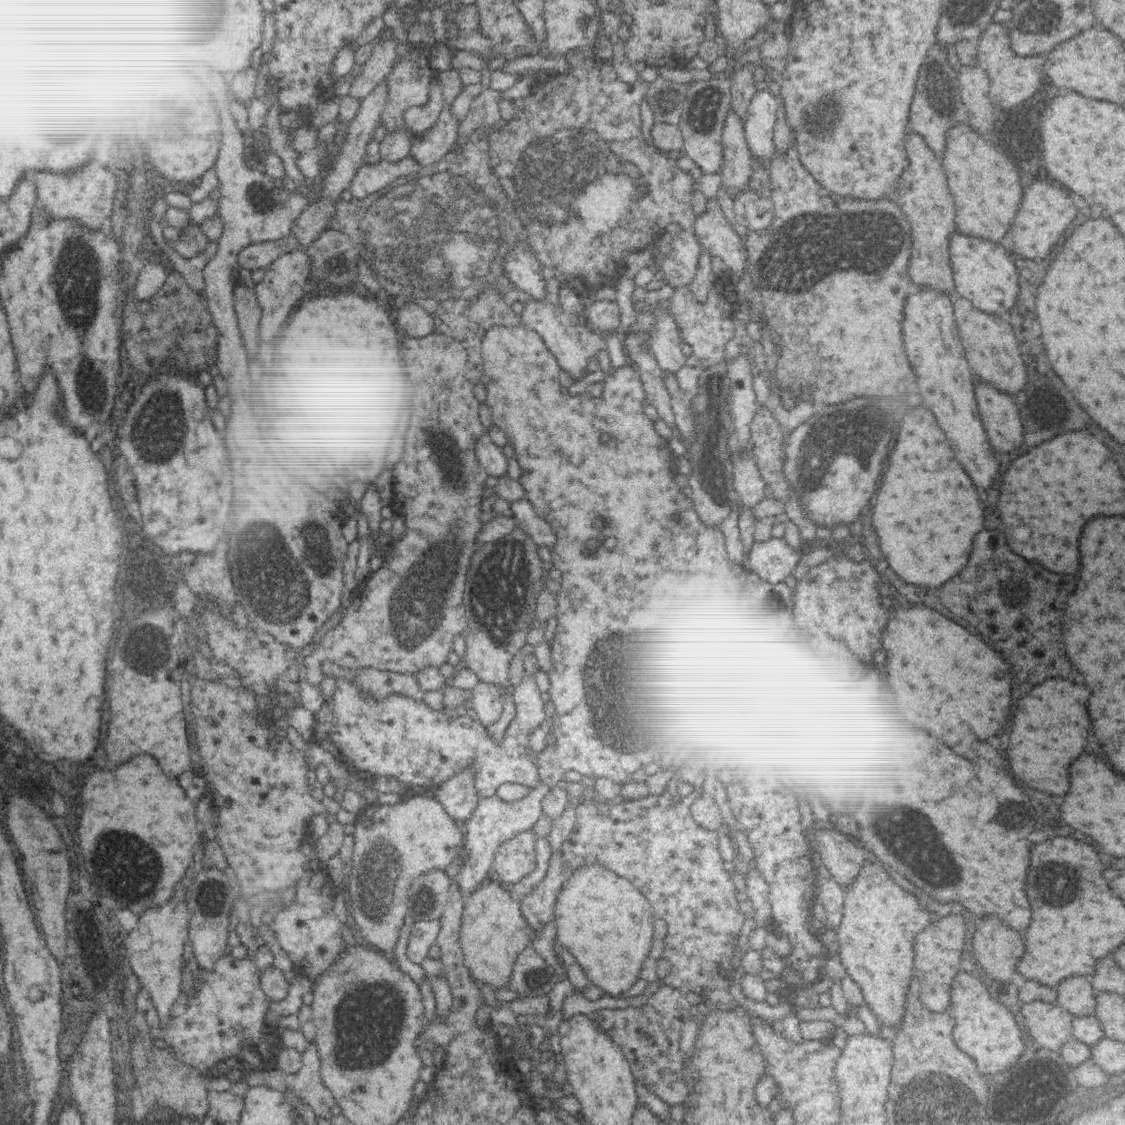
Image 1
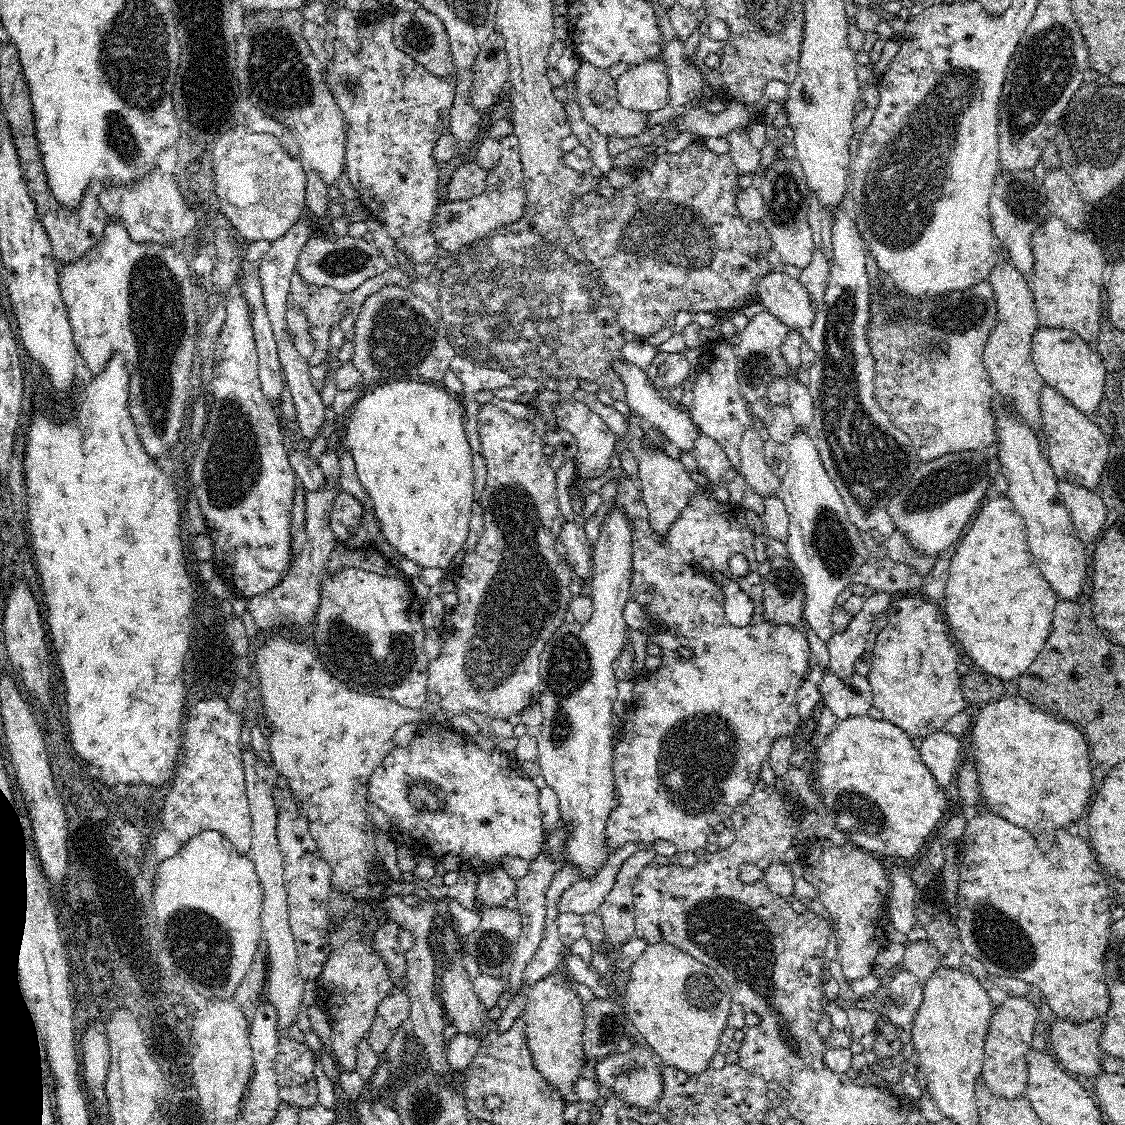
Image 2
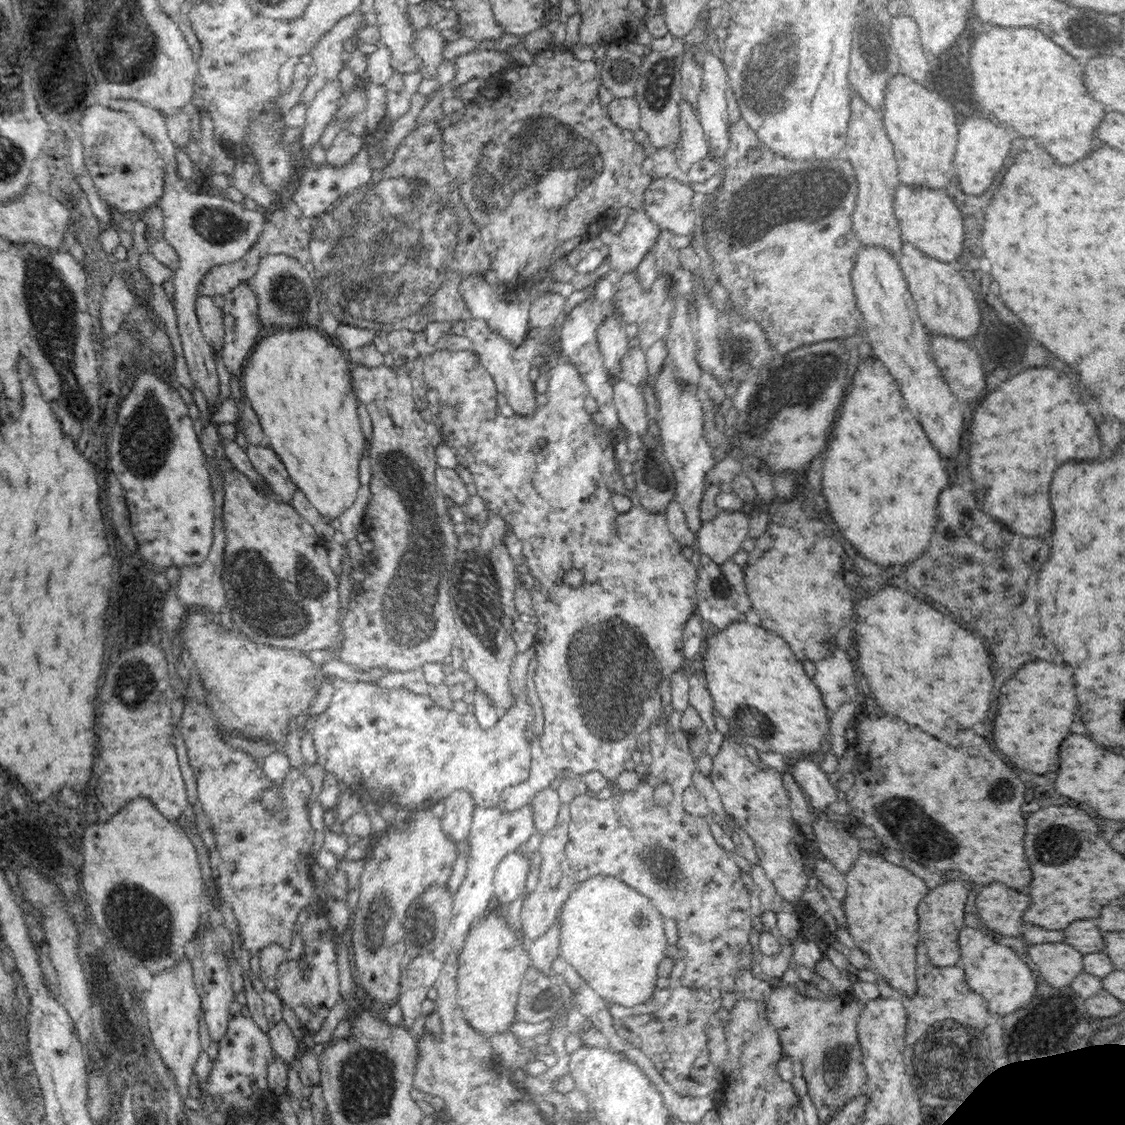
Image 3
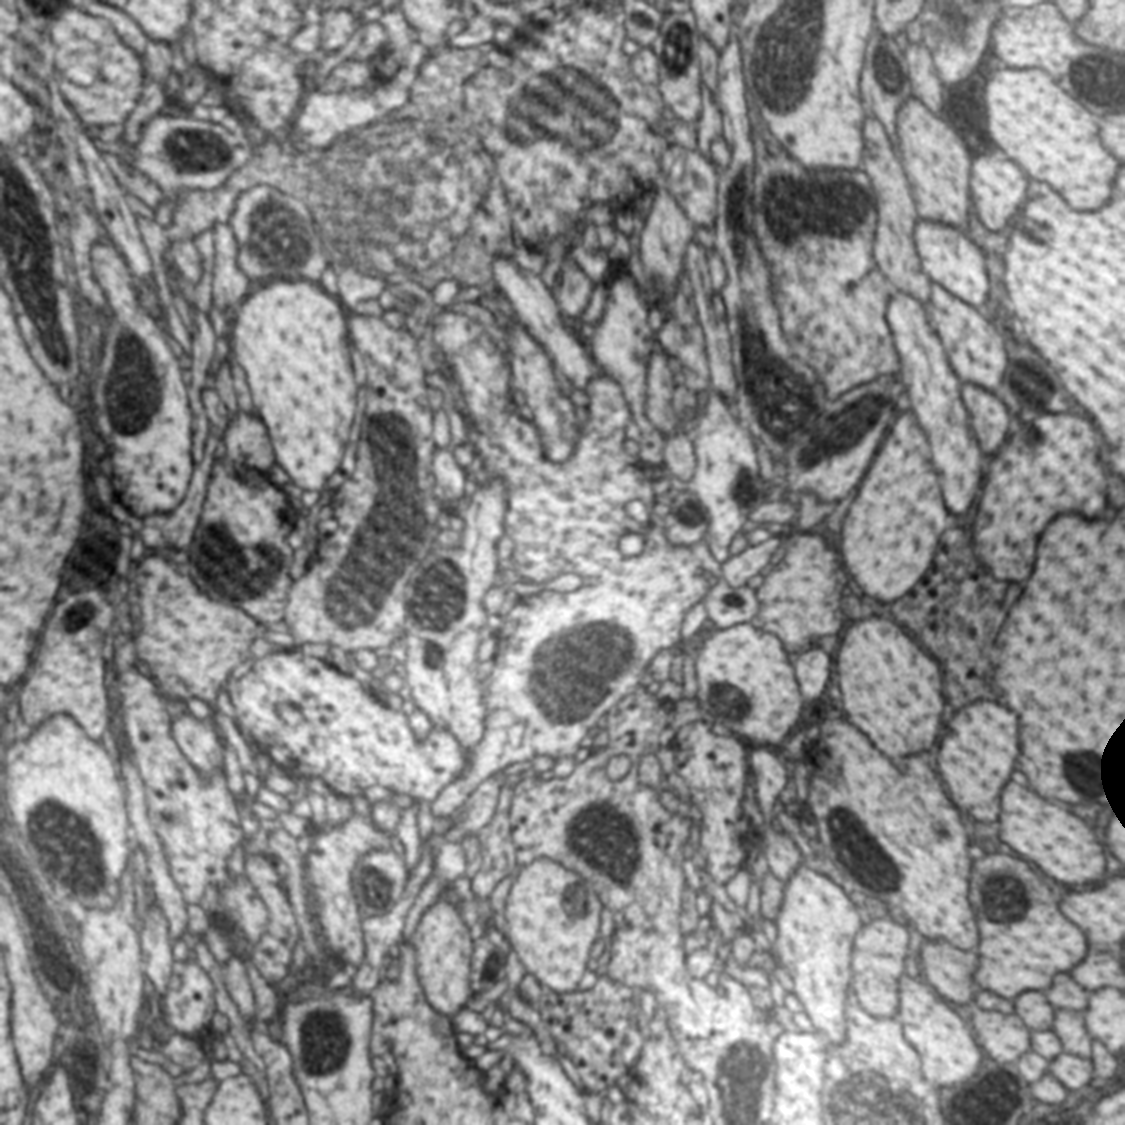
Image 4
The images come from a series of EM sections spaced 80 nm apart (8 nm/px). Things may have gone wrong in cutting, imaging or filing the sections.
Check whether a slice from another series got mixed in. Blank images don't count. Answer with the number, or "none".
none

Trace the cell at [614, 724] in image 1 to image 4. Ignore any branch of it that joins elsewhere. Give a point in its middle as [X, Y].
[575, 652]

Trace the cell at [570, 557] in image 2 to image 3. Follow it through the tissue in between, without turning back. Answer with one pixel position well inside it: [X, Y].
[448, 480]

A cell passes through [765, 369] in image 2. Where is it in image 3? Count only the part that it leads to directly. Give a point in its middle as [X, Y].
[638, 238]

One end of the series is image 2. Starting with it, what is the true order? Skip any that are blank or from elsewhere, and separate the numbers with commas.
2, 4, 3, 1

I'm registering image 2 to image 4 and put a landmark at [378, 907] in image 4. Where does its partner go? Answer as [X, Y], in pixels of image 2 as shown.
[491, 969]

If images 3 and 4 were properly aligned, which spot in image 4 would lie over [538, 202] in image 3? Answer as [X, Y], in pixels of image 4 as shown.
[558, 158]

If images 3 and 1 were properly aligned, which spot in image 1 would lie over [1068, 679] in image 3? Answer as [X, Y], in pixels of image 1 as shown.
[1091, 700]

